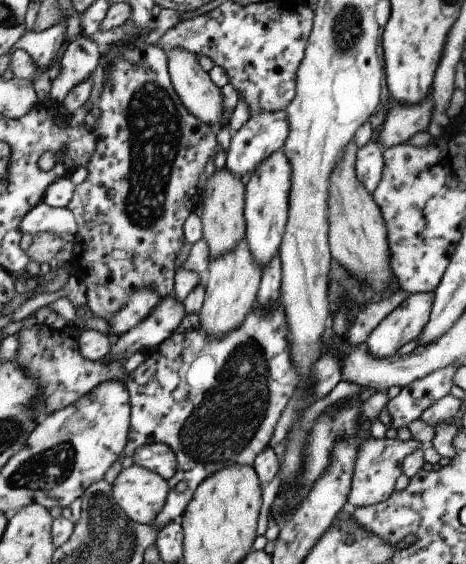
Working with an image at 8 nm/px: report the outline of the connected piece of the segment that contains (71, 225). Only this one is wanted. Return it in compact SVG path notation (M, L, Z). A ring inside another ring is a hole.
M37 203L20 220L20 234L34 235L39 231L52 232L65 242L73 242L76 235L74 216L65 207L50 207Z

